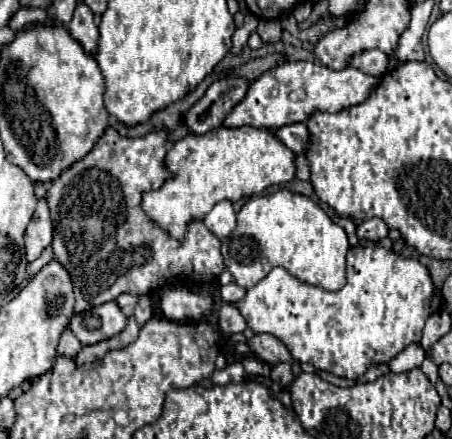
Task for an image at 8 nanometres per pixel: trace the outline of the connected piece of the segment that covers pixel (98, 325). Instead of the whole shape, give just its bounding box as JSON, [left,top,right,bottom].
[70,302,126,344]

